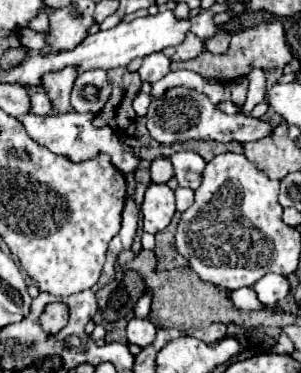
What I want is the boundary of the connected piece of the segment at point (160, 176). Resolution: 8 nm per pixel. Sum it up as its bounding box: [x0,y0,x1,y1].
[152,157,174,183]

